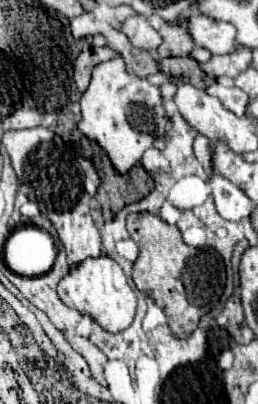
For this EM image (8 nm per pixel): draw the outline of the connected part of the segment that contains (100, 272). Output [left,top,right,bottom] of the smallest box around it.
[57,255,137,333]

